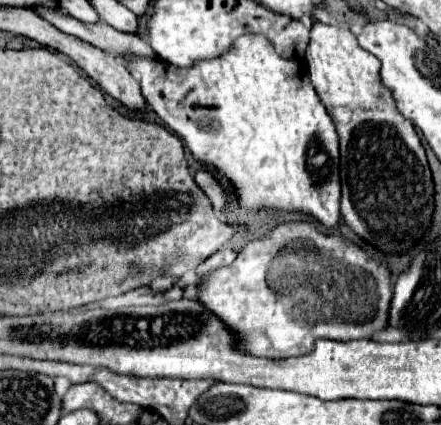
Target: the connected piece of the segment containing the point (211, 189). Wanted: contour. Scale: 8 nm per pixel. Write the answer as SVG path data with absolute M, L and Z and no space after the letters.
M199 169L197 175L195 175L195 181L197 181L197 185L205 191L205 195L209 197L211 205L215 207L215 211L223 211L225 205L227 205L227 199L223 197L223 191L221 191L217 179L213 179L213 175L211 175L209 171Z

